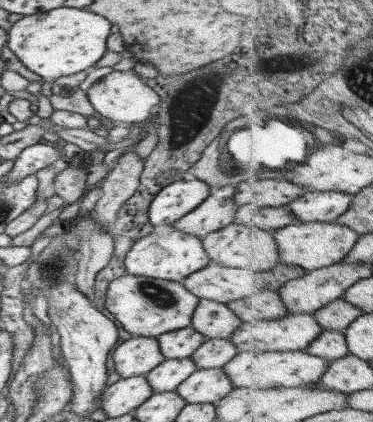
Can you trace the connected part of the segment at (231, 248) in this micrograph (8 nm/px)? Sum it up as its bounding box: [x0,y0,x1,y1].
[201,222,280,273]

